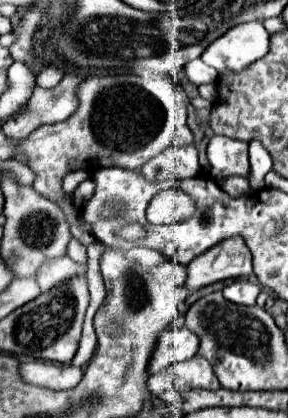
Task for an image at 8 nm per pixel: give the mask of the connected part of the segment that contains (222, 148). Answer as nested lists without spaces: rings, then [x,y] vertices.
[[[214,136],[207,145],[207,158],[210,162],[210,176],[214,180],[224,180],[228,176],[248,176],[248,144]]]

